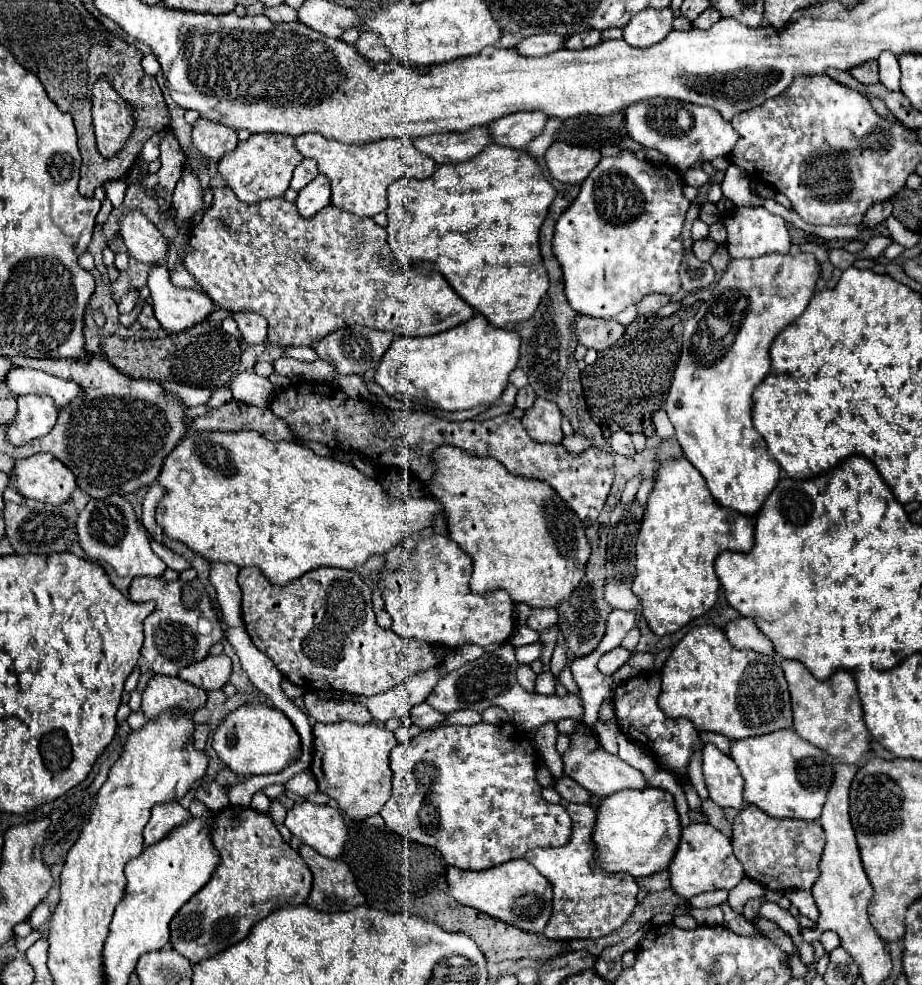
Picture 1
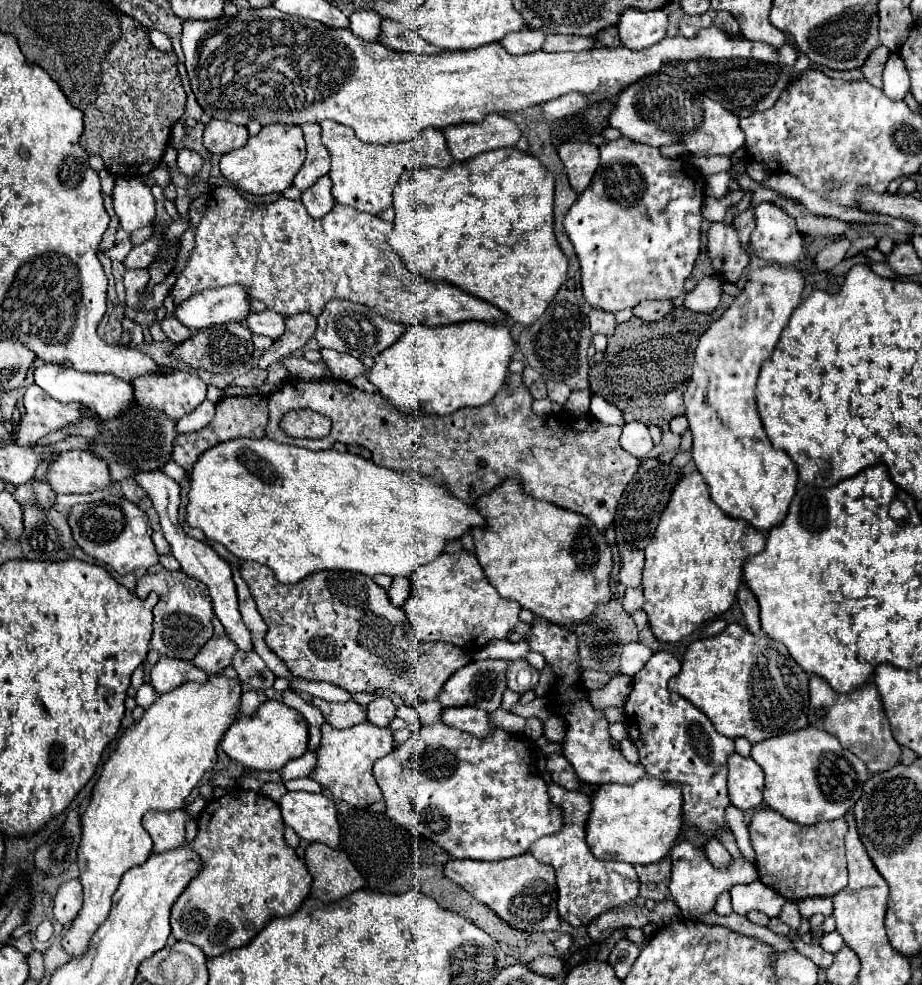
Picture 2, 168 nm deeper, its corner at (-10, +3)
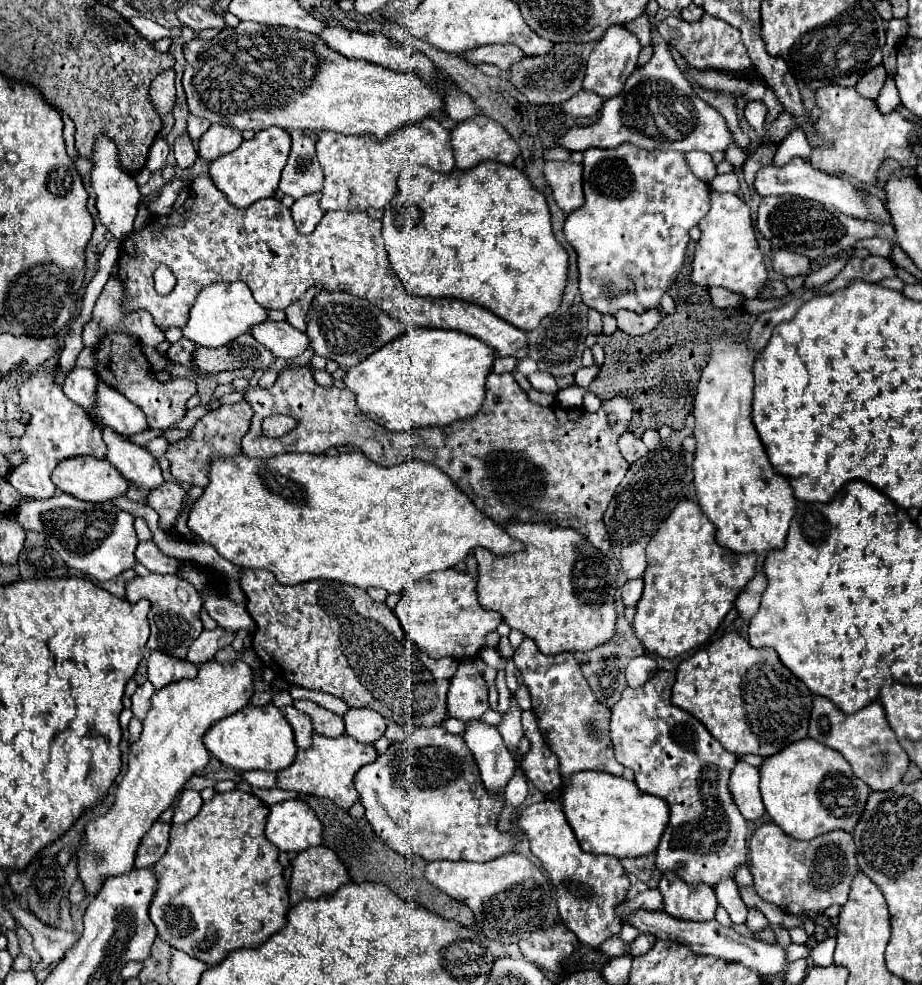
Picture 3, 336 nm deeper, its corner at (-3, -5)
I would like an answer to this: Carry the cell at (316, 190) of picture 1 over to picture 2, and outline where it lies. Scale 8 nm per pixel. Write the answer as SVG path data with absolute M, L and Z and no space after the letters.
M322 176L306 192L302 192L302 202L312 218L322 218L334 206L330 190L332 190L330 176Z

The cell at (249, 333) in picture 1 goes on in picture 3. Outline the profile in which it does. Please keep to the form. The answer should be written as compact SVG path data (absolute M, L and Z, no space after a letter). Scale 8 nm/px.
M265 320L257 324L257 328L251 328L251 336L257 338L269 352L273 352L273 356L285 360L297 358L309 346L307 334L295 330L287 322Z

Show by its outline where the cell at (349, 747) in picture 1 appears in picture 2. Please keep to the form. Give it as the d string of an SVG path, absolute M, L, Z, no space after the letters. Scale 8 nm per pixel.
M364 722L352 726L348 730L332 728L330 724L322 724L322 742L316 750L316 766L310 772L310 778L328 788L334 798L340 798L356 808L366 808L374 802L382 800L382 792L372 776L372 764L390 754L394 748L394 738L388 728L374 728L372 724Z

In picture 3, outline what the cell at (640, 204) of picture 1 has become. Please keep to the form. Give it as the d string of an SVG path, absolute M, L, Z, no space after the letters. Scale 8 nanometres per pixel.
M621 144L615 150L603 150L603 148L589 148L585 150L585 160L583 160L583 192L585 192L585 204L577 210L573 210L571 214L567 214L563 232L567 242L575 248L577 252L577 264L579 264L579 290L581 290L581 298L583 302L597 310L599 314L613 314L621 308L625 310L633 310L633 312L645 312L651 308L657 308L661 304L663 294L675 284L679 272L683 270L685 264L685 256L687 256L687 244L691 242L689 238L689 228L697 226L697 222L707 214L709 210L709 186L705 182L701 182L687 166L685 158L681 152L647 152L641 150L633 144Z

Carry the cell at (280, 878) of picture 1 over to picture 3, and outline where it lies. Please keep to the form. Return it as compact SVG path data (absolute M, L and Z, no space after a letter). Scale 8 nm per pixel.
M231 790L231 792L223 792L223 794L215 794L215 798L211 802L205 802L201 812L189 820L187 824L183 826L171 826L171 844L165 852L165 856L153 866L155 874L157 874L157 880L159 880L159 888L157 888L157 894L153 898L153 904L149 908L149 916L153 920L153 924L157 926L157 932L159 932L159 938L163 938L169 946L197 958L197 960L203 960L205 964L209 966L215 966L219 964L229 952L233 950L239 950L239 948L253 948L253 946L259 946L261 942L265 942L269 936L273 936L275 932L279 932L285 924L287 924L287 912L291 908L289 904L289 890L287 890L287 882L283 878L283 866L279 864L277 860L277 846L271 844L265 836L265 824L267 824L267 814L269 814L269 808L253 794L247 794L247 792L241 792L241 790Z

